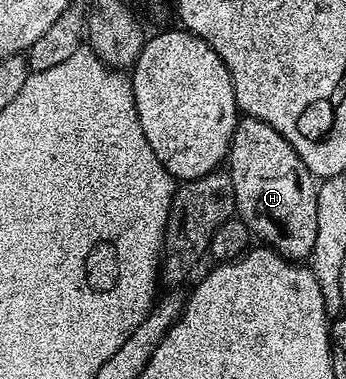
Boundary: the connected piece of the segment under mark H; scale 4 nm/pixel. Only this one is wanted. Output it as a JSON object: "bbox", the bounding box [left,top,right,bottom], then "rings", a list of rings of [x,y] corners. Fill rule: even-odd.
{"bbox":[229,117,319,259],"rings":[[[240,117],[231,137],[229,173],[233,180],[237,217],[251,229],[252,235],[262,245],[270,246],[285,258],[310,259],[313,244],[316,243],[319,187],[315,175],[309,172],[309,168],[305,168],[301,156],[293,152],[293,144],[289,144],[289,140],[285,140],[277,128],[269,128],[269,124],[256,118]]]}

